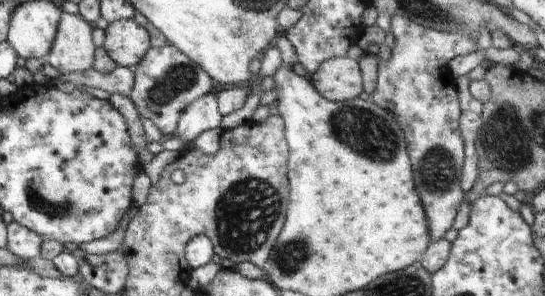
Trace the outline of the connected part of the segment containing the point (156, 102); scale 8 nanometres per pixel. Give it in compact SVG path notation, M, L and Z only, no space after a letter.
M172 44L165 47L153 46L142 63L132 69L137 83L130 97L140 114L152 120L166 138L176 135L183 116L196 100L215 93L211 75Z

